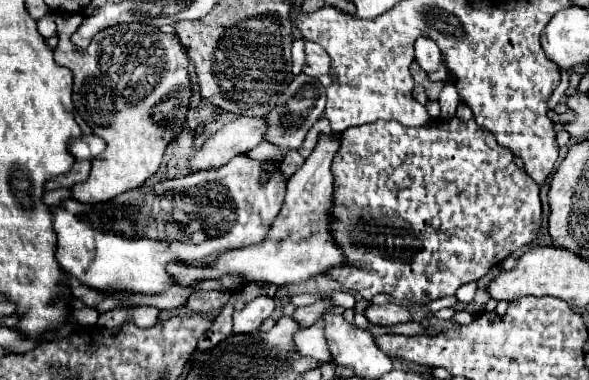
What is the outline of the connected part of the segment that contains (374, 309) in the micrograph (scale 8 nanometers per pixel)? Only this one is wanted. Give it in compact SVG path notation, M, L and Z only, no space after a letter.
M386 303L386 305L368 305L364 309L364 317L372 325L380 327L392 327L396 323L406 323L410 321L410 313L406 307L396 305L396 303Z

